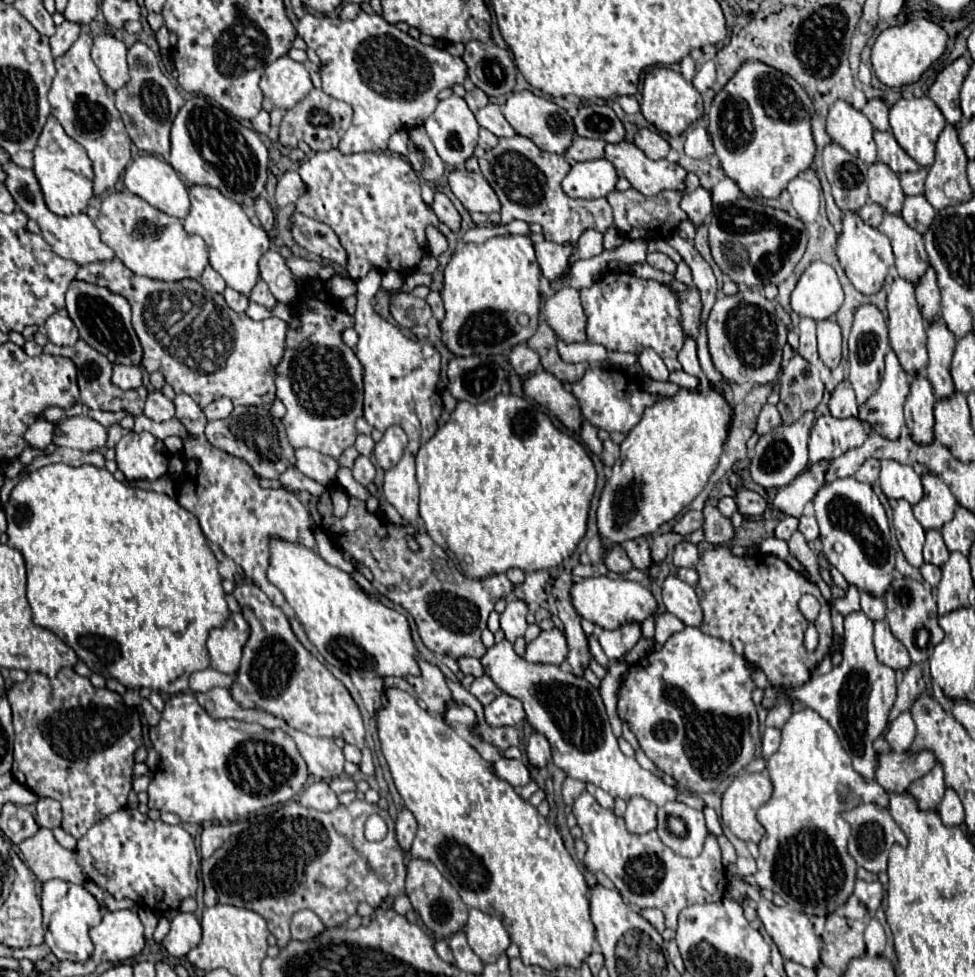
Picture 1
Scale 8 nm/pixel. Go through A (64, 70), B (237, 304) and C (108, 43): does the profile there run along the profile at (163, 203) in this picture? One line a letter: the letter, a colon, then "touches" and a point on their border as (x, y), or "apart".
A: touches (126, 167)
B: apart
C: apart

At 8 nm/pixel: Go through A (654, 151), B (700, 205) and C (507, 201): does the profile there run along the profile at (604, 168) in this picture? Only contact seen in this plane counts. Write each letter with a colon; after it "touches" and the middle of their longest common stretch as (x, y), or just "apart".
A: apart
B: apart
C: touches (573, 196)

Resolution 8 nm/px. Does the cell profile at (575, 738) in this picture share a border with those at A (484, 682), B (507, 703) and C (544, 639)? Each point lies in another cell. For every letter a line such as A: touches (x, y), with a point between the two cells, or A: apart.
A: touches (494, 682)
B: touches (519, 703)
C: touches (542, 662)

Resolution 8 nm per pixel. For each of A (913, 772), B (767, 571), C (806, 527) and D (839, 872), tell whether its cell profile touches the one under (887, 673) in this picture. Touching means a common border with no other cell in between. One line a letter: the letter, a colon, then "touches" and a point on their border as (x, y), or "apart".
A: touches (875, 765)
B: touches (794, 687)
C: apart
D: touches (840, 743)

